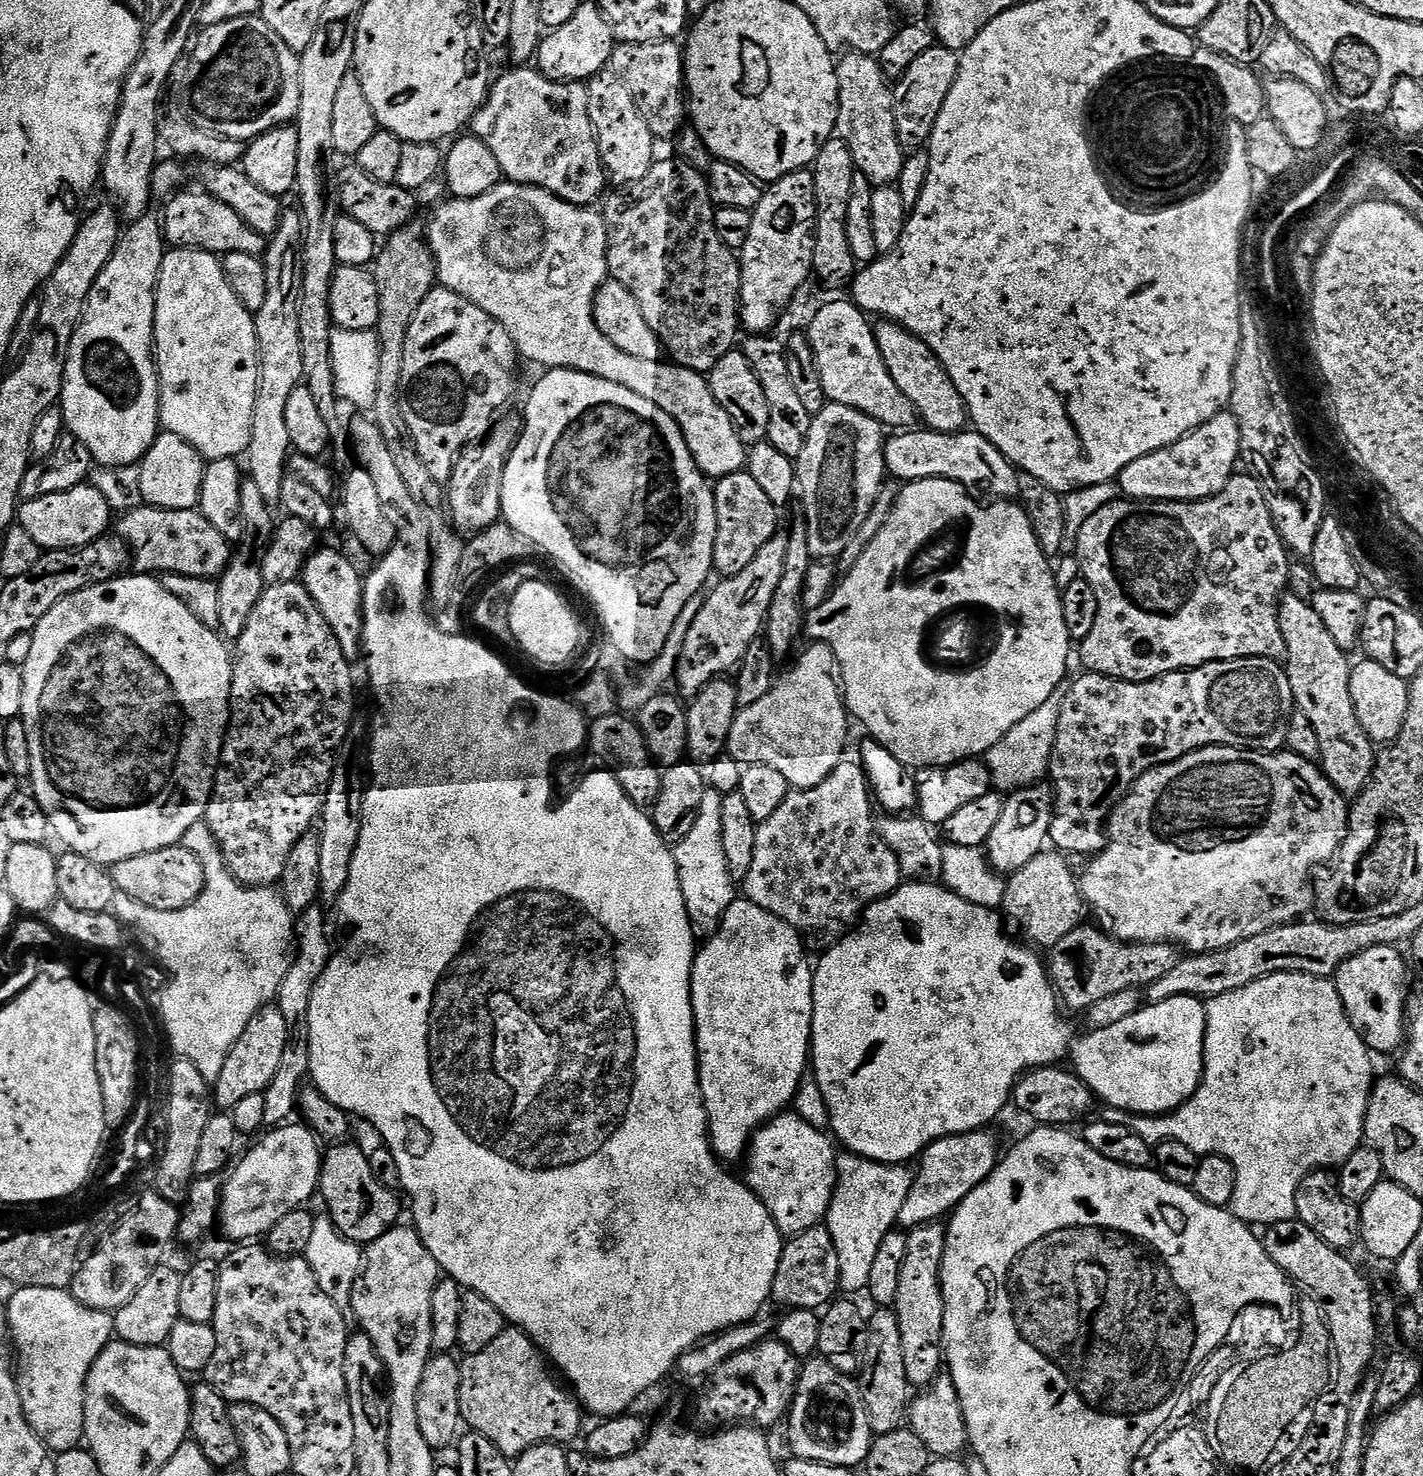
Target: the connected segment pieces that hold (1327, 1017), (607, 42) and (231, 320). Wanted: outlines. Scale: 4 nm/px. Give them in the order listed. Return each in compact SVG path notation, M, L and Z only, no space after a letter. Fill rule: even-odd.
M1297 972L1270 974L1258 982L1250 982L1250 986L1246 986L1242 990L1230 990L1230 994L1222 994L1218 998L1207 1001L1206 1007L1208 1009L1208 1029L1204 1039L1204 1077L1200 1080L1198 1090L1183 1106L1165 1115L1133 1115L1130 1126L1134 1130L1134 1134L1138 1134L1153 1146L1160 1144L1163 1140L1173 1140L1174 1142L1182 1142L1182 1146L1190 1146L1190 1150L1194 1150L1196 1155L1201 1158L1221 1156L1229 1160L1236 1171L1236 1189L1230 1211L1233 1216L1243 1220L1245 1224L1267 1226L1297 1219L1298 1186L1302 1186L1302 1182L1312 1172L1332 1170L1344 1164L1346 1158L1350 1158L1350 1154L1354 1154L1354 1150L1358 1150L1365 1143L1364 1123L1374 1083L1374 1075L1372 1076L1373 1053L1350 1022L1335 983L1323 976L1311 976Z
M586 2L578 6L574 18L566 26L551 29L540 42L535 67L546 78L561 82L587 82L609 67L614 37L599 3Z
M172 248L165 251L162 270L156 283L156 335L154 337L154 359L156 372L160 375L160 422L163 431L185 440L194 450L209 460L231 460L240 458L248 451L250 430L254 422L256 387L260 381L260 355L256 352L256 322L253 313L239 300L224 273L224 265L213 253L193 248Z

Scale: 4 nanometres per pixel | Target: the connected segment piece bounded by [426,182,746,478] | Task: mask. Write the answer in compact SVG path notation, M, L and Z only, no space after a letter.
M501 182L497 188L478 198L466 198L465 200L448 198L448 201L433 214L428 228L426 224L428 249L432 252L432 257L436 259L436 279L443 287L449 288L454 294L458 294L470 302L474 302L474 306L486 310L486 314L490 314L490 318L494 318L499 324L506 326L506 334L510 334L510 338L516 344L517 353L523 359L525 356L526 359L541 364L541 369L544 370L569 368L575 372L585 372L591 376L606 378L606 382L614 382L618 386L626 386L626 390L634 390L634 394L642 394L642 398L646 398L646 402L654 402L654 406L658 406L658 410L666 410L666 414L670 414L670 418L674 418L674 422L678 422L678 426L686 438L686 446L690 450L694 462L705 476L719 478L745 471L746 446L738 438L738 434L734 430L734 422L730 422L730 414L726 414L726 410L722 410L722 406L718 406L707 379L701 373L689 368L682 368L675 362L664 364L665 362L660 360L642 362L642 358L630 358L630 354L622 354L622 350L618 350L618 346L614 346L614 342L610 342L610 338L606 338L602 334L602 330L598 330L592 317L592 303L594 302L594 294L604 285L605 280L609 279L608 235L606 234L603 215L599 211L592 211L596 210L588 206L571 204L541 188L511 182Z

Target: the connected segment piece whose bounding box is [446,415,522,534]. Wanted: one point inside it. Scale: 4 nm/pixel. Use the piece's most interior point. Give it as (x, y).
(474, 490)

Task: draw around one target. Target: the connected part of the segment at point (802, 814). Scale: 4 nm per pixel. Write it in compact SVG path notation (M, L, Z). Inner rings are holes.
M841 760L818 786L789 791L786 802L782 802L770 818L757 823L754 863L742 885L747 900L794 926L805 941L813 940L823 946L837 943L861 919L865 908L888 896L902 883L898 858L880 836L878 816L872 813L874 797L868 787L868 775L863 764L852 760Z

